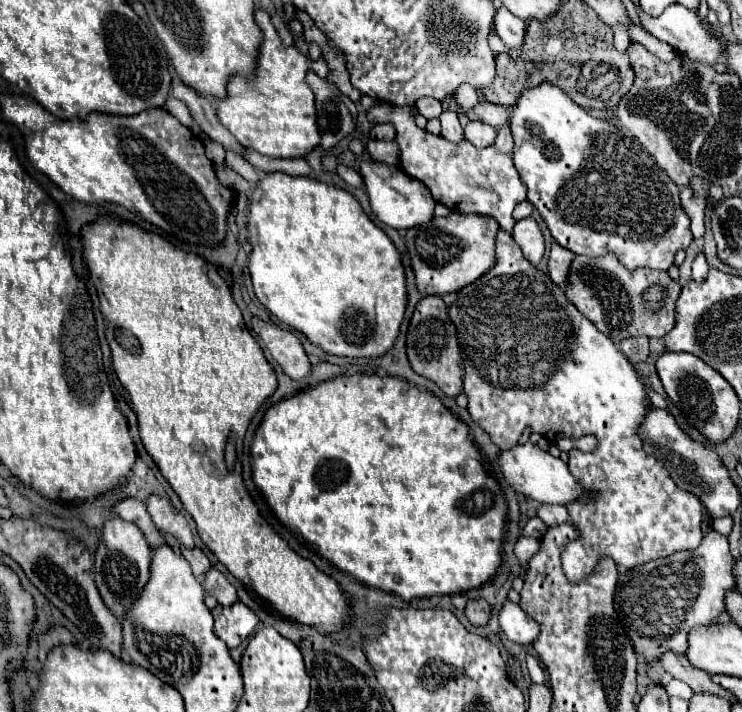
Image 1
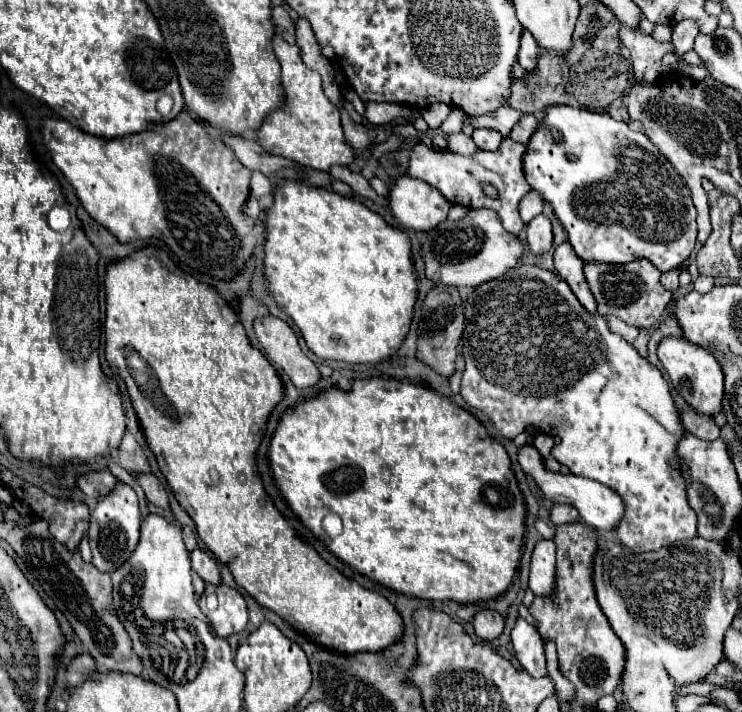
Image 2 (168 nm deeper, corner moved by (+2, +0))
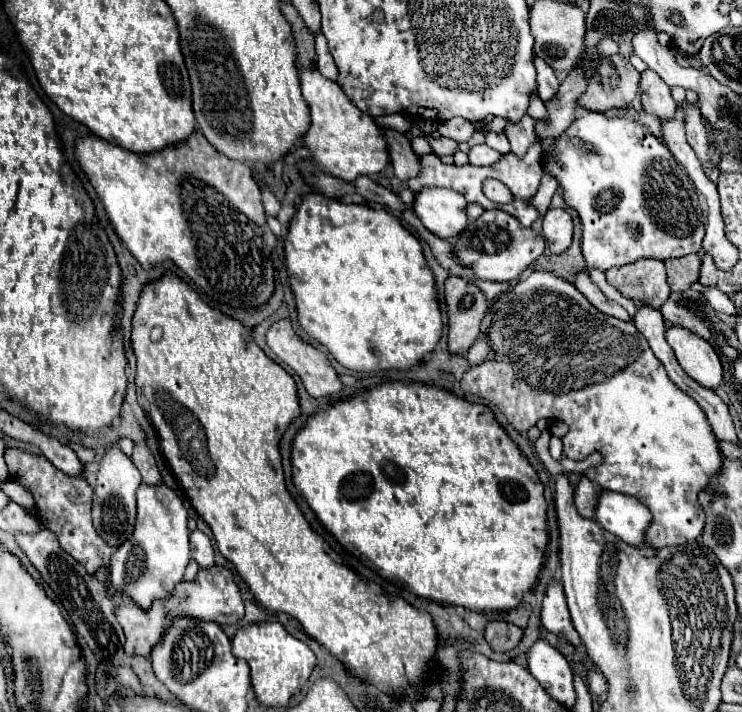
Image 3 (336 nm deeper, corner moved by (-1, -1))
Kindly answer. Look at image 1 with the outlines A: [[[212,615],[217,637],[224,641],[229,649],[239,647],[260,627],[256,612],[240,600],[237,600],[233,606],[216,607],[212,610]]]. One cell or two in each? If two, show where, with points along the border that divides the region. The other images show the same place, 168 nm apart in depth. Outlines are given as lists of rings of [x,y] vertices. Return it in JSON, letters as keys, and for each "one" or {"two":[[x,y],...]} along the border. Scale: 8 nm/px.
{"A":"one"}

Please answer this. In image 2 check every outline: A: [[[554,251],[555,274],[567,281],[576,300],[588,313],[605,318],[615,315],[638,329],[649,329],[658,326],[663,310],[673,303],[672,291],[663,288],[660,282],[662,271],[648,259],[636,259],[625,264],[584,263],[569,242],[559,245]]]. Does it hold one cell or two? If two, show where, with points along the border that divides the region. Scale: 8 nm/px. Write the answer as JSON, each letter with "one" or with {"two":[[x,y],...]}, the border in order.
{"A":{"two":[[585,263],[583,275],[590,289],[589,292],[595,299],[598,313]]}}

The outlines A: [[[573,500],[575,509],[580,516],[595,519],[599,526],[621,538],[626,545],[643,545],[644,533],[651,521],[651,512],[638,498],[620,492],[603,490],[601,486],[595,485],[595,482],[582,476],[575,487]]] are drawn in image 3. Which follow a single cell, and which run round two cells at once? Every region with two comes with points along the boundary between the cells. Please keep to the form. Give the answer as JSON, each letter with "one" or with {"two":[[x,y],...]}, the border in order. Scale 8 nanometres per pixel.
{"A":{"two":[[603,490],[596,496],[594,503],[595,518]]}}

